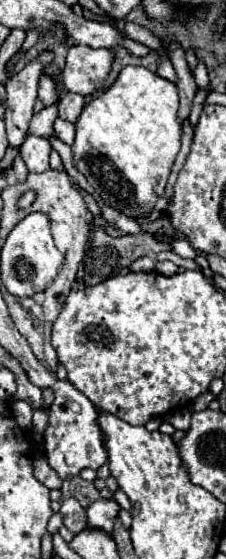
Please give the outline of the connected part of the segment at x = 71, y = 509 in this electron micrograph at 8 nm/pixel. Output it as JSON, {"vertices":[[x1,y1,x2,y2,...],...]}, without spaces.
{"vertices":[[65,499,63,503,61,503,61,511,59,511,61,515,63,515,63,523,65,523,65,527,73,533,73,535,77,535,77,533,81,533,85,527,87,527,87,511,79,505,79,501,77,499]]}

